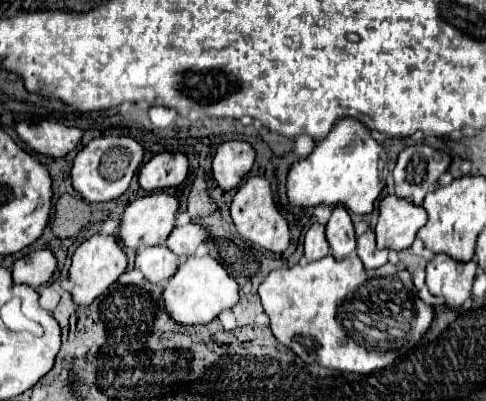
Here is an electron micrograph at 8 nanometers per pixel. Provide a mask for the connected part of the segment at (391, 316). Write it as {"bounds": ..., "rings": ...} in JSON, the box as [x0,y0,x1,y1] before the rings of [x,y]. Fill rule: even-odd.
{"bounds":[258,255,434,373],"rings":[[[328,255],[308,265],[276,269],[262,281],[258,291],[264,311],[270,317],[274,337],[290,347],[302,361],[318,363],[336,371],[370,373],[388,367],[400,353],[404,353],[404,349],[412,349],[412,345],[424,337],[434,317],[434,307],[418,297],[418,289],[406,269],[386,263],[376,271],[366,271],[358,255],[346,259],[334,259]]]}

